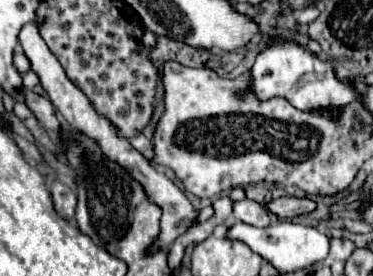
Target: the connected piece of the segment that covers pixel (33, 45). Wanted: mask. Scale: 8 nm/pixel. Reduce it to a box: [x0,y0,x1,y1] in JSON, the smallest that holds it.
[19,22,197,252]

